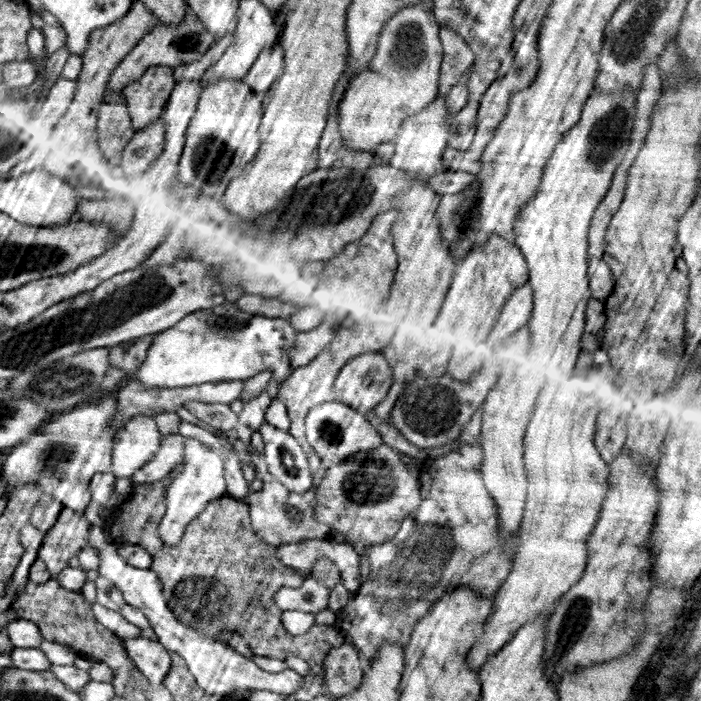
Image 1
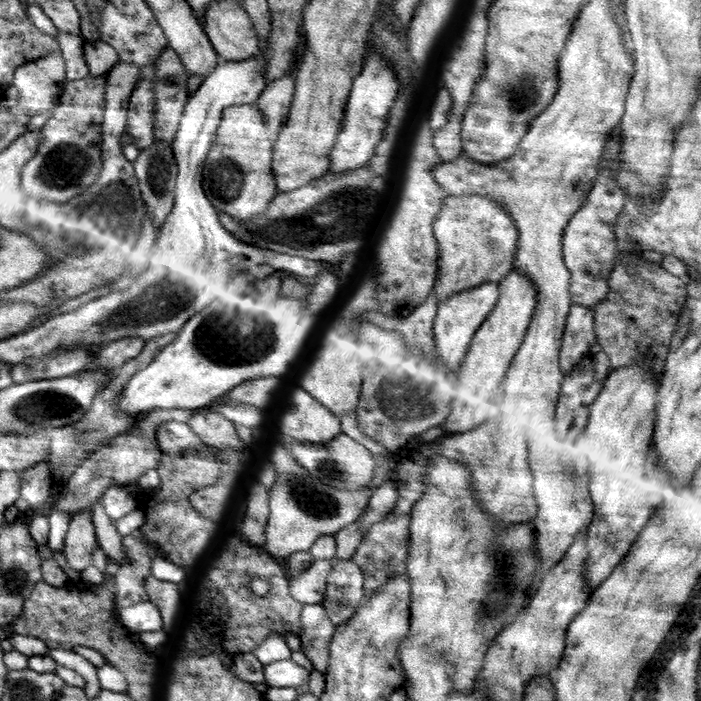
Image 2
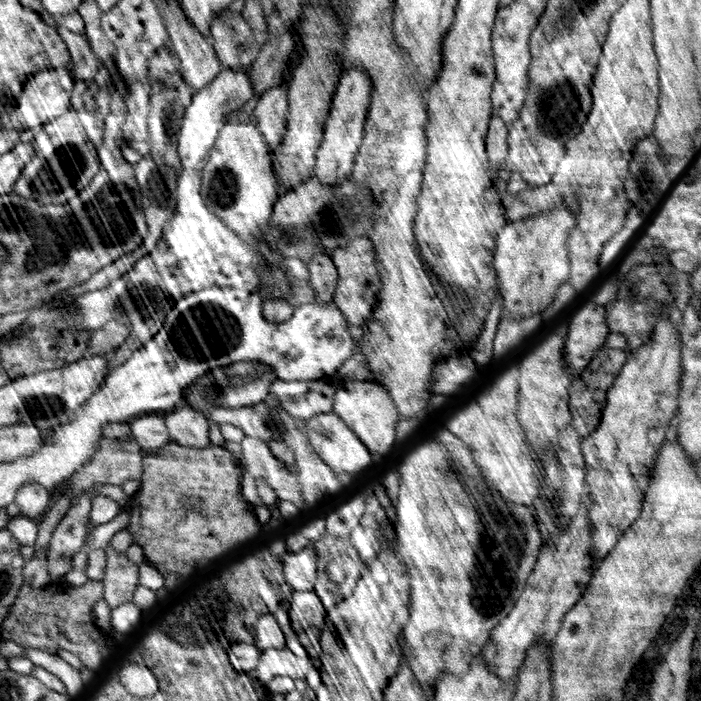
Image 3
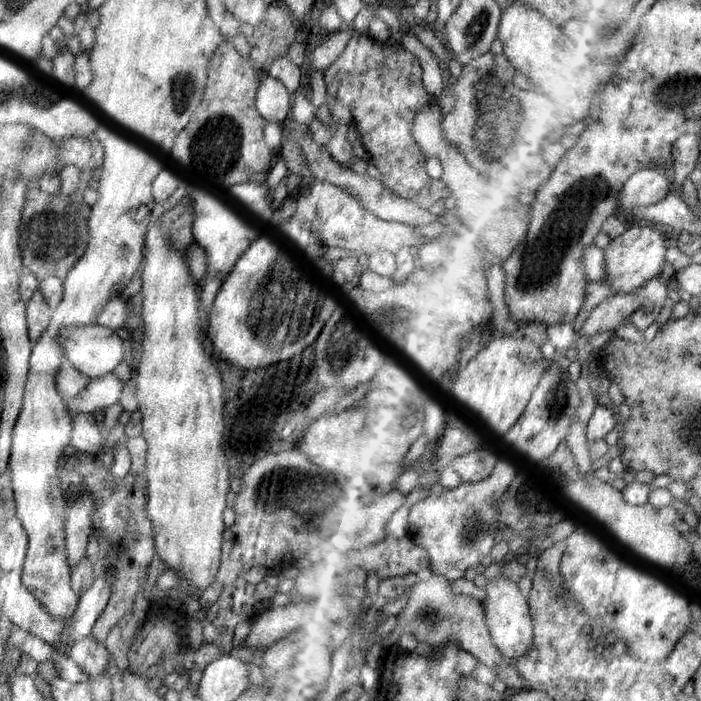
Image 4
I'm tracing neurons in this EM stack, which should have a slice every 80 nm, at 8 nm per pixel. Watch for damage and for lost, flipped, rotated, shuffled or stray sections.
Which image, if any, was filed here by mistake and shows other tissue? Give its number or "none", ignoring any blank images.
4

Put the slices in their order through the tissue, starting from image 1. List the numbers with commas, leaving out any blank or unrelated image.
1, 2, 3

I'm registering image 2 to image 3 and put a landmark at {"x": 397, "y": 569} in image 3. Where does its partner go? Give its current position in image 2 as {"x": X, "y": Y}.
{"x": 403, "y": 578}

